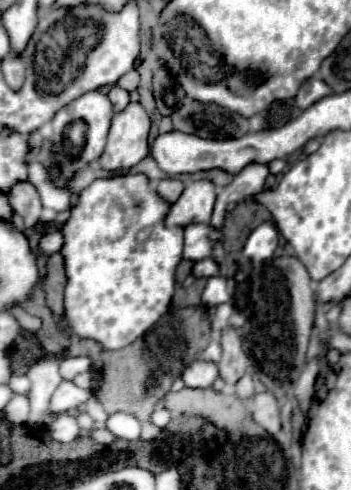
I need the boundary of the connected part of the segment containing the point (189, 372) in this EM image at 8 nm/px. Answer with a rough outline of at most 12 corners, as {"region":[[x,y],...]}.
{"region":[[196,360],[180,378],[190,388],[214,384],[218,366]]}

